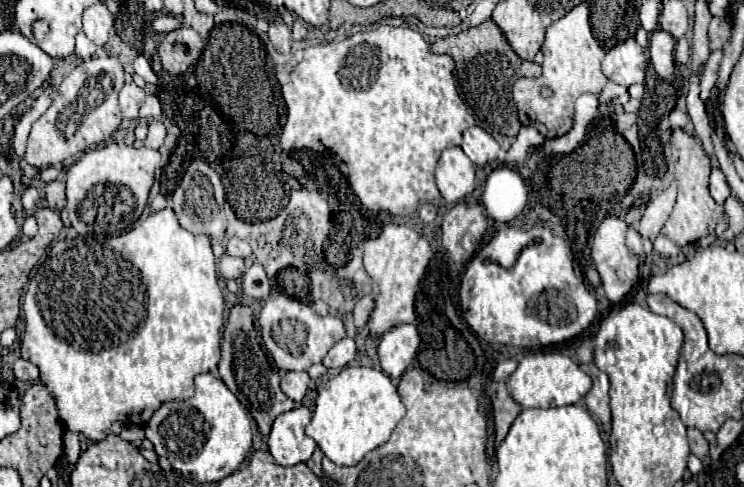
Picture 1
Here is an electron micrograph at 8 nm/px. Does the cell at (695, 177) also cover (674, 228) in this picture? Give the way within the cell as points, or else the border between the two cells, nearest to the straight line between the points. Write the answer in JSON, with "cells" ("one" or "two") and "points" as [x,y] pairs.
{"cells":"one","points":[[688,194]]}

